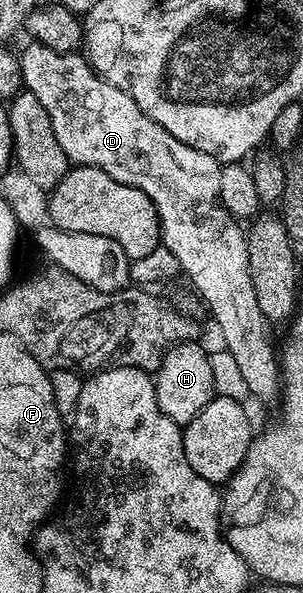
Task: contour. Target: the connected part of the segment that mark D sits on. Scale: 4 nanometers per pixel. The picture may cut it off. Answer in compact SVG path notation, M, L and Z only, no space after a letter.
M29 43L25 50L20 51L19 58L24 88L35 95L35 99L43 103L47 115L51 115L55 139L59 139L59 147L63 147L70 162L74 166L90 165L99 171L107 171L111 179L141 189L151 198L157 209L157 217L161 220L161 245L177 257L181 273L185 277L189 276L190 283L205 300L214 323L221 328L224 348L229 350L240 366L250 398L276 402L283 393L279 353L275 345L273 349L273 341L269 338L270 322L265 320L263 311L259 311L259 299L255 299L247 255L249 238L246 230L242 222L232 217L221 202L219 175L222 162L203 151L187 147L187 143L179 143L171 131L159 127L159 123L150 119L129 93L119 91L119 87L104 81L84 56L56 53L46 45Z

